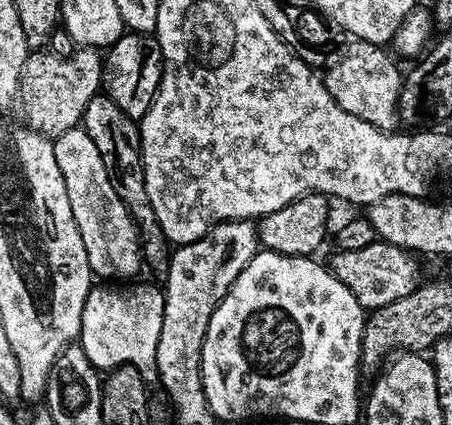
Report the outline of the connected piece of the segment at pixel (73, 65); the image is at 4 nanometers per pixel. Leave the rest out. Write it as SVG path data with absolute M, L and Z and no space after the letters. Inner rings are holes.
M95 48L76 49L75 54L68 58L62 58L50 52L28 53L25 64L21 68L17 99L21 110L23 106L24 119L22 118L22 121L30 129L37 131L38 134L44 134L45 137L52 140L57 139L63 132L69 132L70 129L78 127L83 121L83 113L89 100L93 100L93 96L100 93L103 84L103 62L104 55Z

